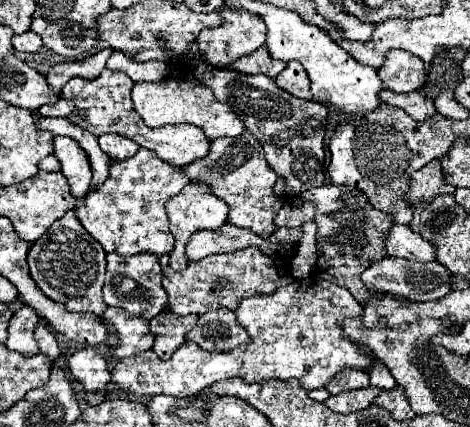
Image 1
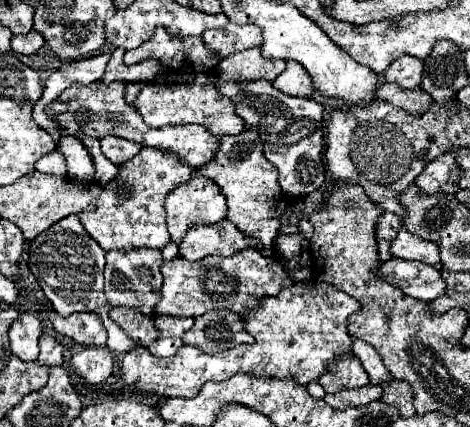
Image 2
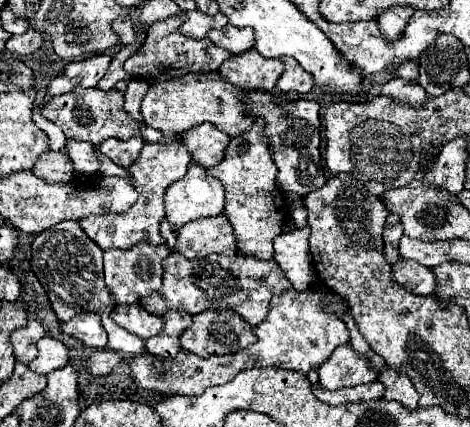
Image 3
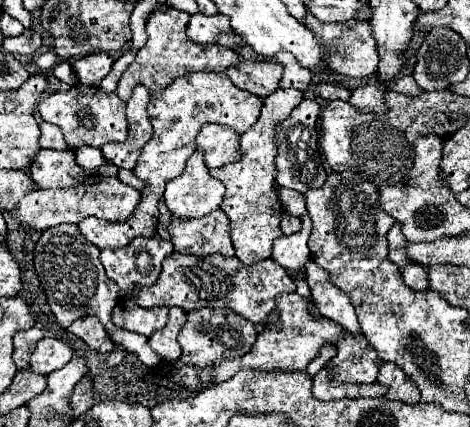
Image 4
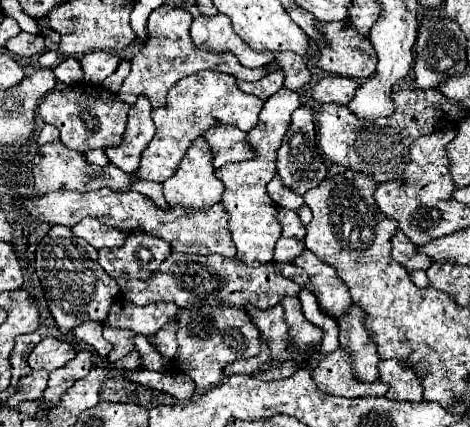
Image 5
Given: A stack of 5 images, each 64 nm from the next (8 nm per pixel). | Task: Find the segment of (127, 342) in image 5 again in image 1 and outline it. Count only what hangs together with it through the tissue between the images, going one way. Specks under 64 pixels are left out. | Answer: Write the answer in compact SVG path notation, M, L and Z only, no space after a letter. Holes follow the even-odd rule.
M100 348L74 352L68 360L68 366L86 390L98 390L110 382L110 362L108 356L100 352Z

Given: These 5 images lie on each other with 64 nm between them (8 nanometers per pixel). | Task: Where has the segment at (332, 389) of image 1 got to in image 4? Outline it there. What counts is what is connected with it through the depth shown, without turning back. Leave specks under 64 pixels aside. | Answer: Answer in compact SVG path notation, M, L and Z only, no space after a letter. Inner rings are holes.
M344 332L344 336L338 340L338 354L326 364L332 368L332 382L374 382L378 376L378 354L368 344L364 334L350 334Z

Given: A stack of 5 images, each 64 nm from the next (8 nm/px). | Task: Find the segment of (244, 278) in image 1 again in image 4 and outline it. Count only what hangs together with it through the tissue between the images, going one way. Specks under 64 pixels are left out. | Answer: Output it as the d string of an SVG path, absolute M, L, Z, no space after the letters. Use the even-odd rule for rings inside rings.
M172 252L162 262L162 272L154 286L144 286L132 300L142 306L156 306L156 304L170 304L178 306L184 312L198 310L198 308L230 308L242 314L246 320L260 324L268 312L276 308L276 296L282 292L296 292L294 280L286 274L286 270L274 262L272 258L246 266L236 256L226 258L220 254L210 256L190 256L190 254L176 254Z

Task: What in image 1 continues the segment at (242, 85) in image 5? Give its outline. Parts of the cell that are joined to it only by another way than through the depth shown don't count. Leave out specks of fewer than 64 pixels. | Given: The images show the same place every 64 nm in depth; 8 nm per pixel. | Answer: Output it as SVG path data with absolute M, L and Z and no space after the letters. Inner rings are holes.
M260 46L252 54L238 58L238 60L234 60L232 64L228 64L224 68L240 72L240 74L266 74L266 76L274 78L286 68L286 62L272 60L272 56L268 56L268 50L264 46Z

